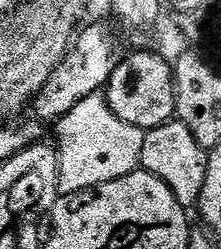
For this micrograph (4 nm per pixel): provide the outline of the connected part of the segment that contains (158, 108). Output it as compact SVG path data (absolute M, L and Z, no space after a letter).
M157 51L136 52L121 59L119 66L114 70L109 82L104 89L104 95L108 102L108 107L126 124L134 124L139 130L149 131L158 128L162 124L173 121L176 118L176 95L175 82L172 79L173 67L168 62L158 62Z

